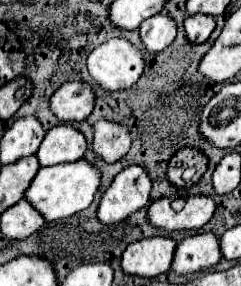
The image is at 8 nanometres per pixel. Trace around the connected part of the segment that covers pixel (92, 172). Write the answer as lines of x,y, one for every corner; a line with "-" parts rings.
76,160
70,164
58,164
58,166
46,166
46,168
40,168
40,172
32,180
30,188
26,190
26,200
46,220
50,220
50,222
62,220
62,218
68,218
76,212
86,210
92,204
94,194
100,188
100,178
102,178
102,172
86,160

